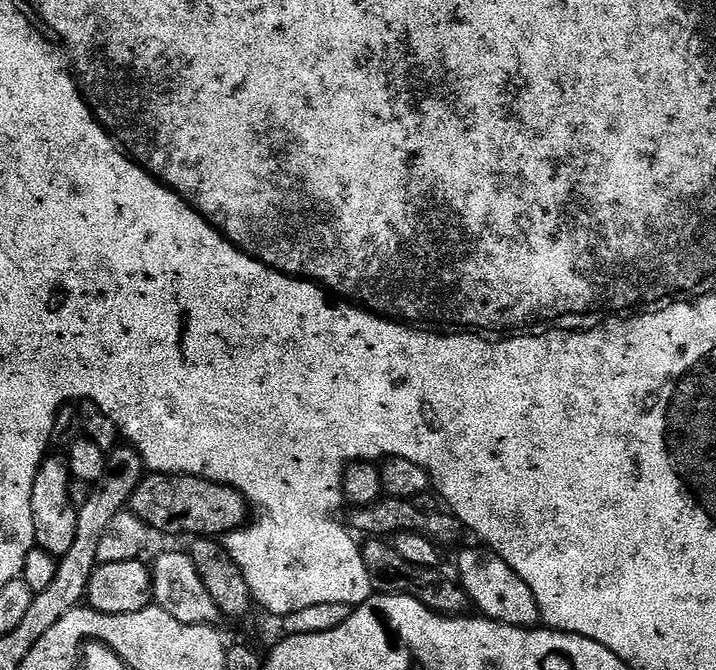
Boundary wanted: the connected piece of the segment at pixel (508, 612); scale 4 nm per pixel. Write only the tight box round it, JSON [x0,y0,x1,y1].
[459,546,541,628]

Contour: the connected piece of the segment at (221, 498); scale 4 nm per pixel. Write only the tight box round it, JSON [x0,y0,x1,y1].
[128,474,250,538]

